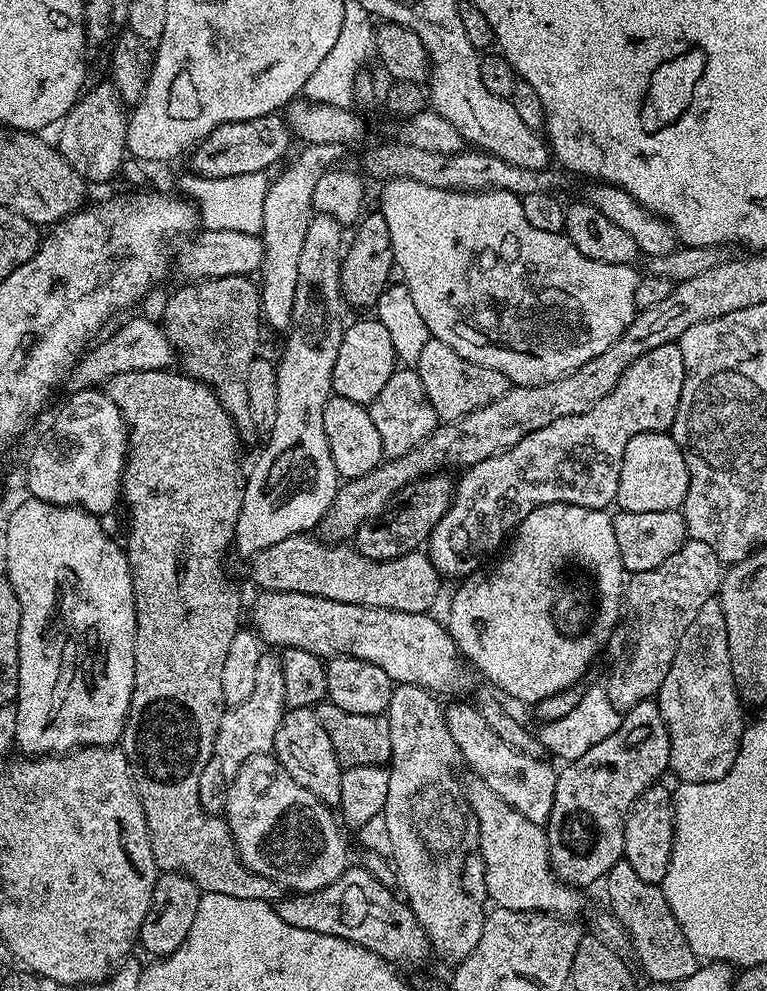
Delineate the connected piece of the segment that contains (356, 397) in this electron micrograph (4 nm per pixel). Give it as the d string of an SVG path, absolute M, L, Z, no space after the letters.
M375 318L356 320L349 323L342 334L342 342L338 346L338 358L334 361L332 375L332 391L342 398L350 398L350 402L369 405L378 398L382 386L390 382L390 374L394 374L398 367L394 342L382 326L382 322Z

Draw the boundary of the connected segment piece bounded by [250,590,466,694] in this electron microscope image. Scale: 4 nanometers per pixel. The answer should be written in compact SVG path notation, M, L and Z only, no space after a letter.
M297 592L255 593L251 627L265 645L276 650L310 650L321 658L353 656L374 662L396 684L417 684L433 694L456 692L464 684L465 661L448 633L428 612L399 612L385 608L334 602Z

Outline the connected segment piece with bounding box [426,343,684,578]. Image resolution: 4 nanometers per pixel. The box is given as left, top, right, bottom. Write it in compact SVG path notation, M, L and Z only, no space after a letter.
M679 343L658 346L634 361L622 378L618 378L618 386L614 386L614 390L610 390L610 394L606 394L598 406L590 406L590 410L577 416L558 418L558 422L550 422L550 426L534 430L534 434L526 434L518 446L467 469L461 475L464 477L455 481L452 505L446 514L442 514L438 526L434 526L432 535L428 537L426 555L431 558L436 571L444 578L471 577L483 565L480 563L500 543L503 545L510 533L526 518L526 514L535 508L547 504L573 504L583 508L607 509L618 494L618 478L622 470L622 454L626 454L626 442L630 442L634 434L668 432L676 421L683 385L684 363Z

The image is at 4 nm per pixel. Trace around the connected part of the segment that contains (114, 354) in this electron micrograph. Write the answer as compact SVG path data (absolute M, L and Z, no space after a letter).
M136 316L133 320L126 321L117 332L110 333L101 344L95 344L93 343L85 351L84 355L77 360L76 367L68 373L66 384L69 384L69 389L104 386L110 378L114 378L114 374L159 368L168 370L173 367L174 349L172 343L168 341L168 335L157 321L155 324L144 316Z

